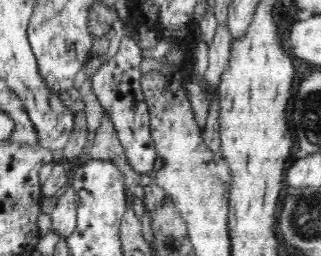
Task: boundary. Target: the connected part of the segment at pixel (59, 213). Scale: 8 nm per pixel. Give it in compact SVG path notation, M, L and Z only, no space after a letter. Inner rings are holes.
M71 184L65 187L57 200L56 207L50 213L52 232L58 234L63 240L71 236L76 228L76 192Z

